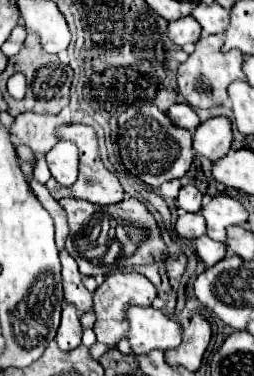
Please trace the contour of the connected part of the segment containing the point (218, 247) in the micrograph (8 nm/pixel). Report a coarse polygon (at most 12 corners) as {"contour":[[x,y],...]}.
{"contour":[[207,235],[195,239],[197,257],[205,267],[227,255],[225,243]]}

